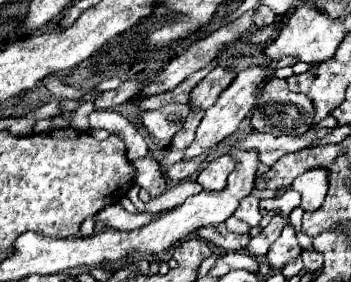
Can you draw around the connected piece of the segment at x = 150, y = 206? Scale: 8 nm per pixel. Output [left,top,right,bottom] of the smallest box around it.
[126,179,202,213]

